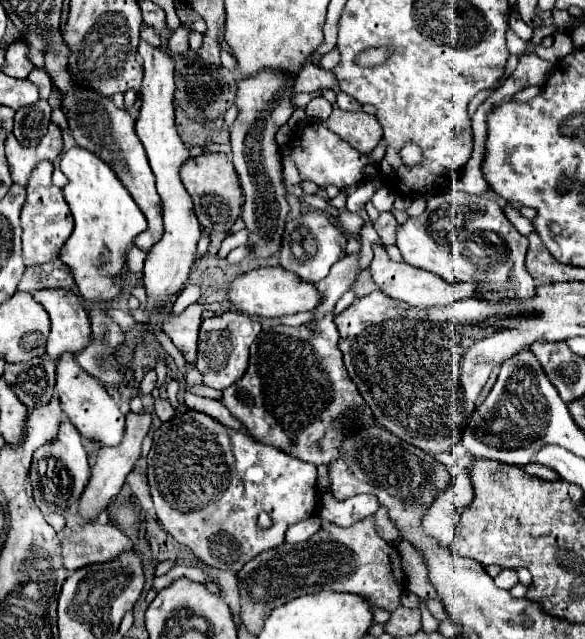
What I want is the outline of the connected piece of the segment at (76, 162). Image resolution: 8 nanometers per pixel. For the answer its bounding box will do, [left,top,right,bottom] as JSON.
[60,146,146,376]

